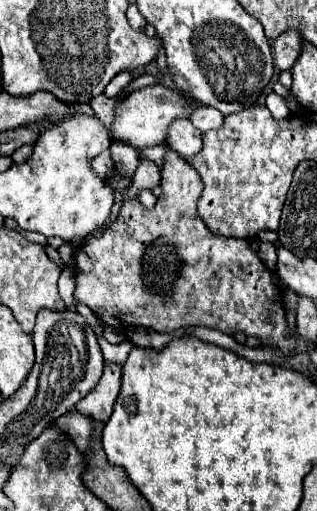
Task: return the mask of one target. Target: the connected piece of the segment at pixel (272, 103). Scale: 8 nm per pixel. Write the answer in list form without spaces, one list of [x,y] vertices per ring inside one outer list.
[[[270,93],[270,95],[268,95],[268,99],[266,99],[266,107],[270,109],[270,113],[272,113],[274,119],[286,119],[286,117],[290,115],[286,101],[284,101],[282,97],[278,97],[276,93]]]

